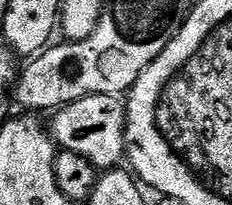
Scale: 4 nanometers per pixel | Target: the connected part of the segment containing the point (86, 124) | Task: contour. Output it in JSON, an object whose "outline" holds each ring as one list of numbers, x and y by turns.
{"outline":[[94,94,59,109,50,123,50,135,65,152,82,154,97,170,112,170,126,156,124,135,128,110,120,96]]}

